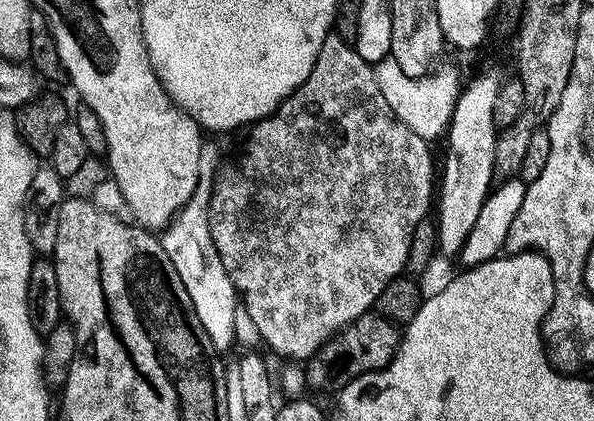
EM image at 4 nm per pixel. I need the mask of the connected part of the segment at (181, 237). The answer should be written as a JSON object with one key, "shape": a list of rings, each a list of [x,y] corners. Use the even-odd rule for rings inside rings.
{"shape":[[[209,138],[201,144],[199,158],[199,180],[191,200],[176,214],[161,234],[161,246],[167,252],[168,259],[174,265],[183,282],[187,294],[200,323],[209,334],[209,338],[218,349],[224,350],[233,340],[235,316],[239,314],[239,296],[223,268],[218,249],[210,232],[210,198],[216,172],[219,168],[219,148]]]}

